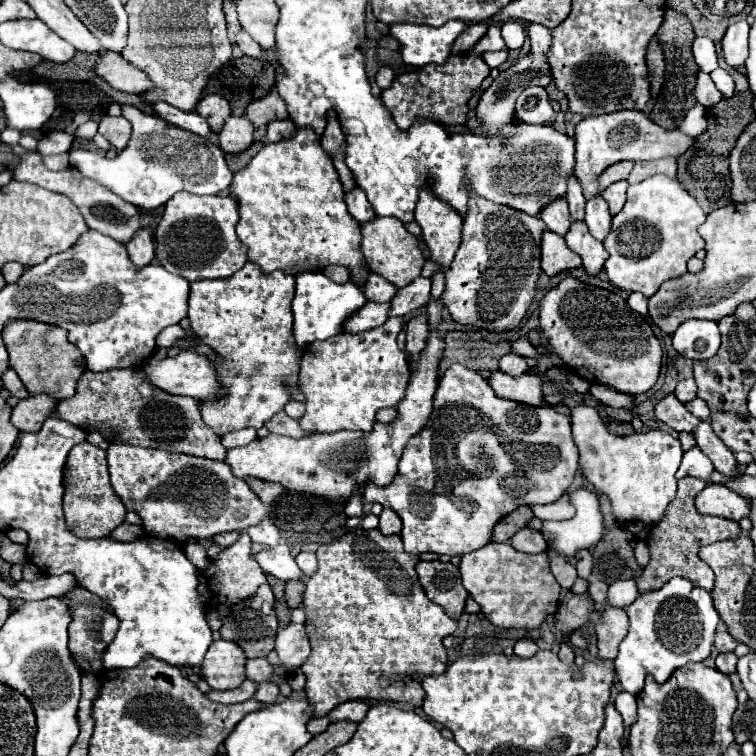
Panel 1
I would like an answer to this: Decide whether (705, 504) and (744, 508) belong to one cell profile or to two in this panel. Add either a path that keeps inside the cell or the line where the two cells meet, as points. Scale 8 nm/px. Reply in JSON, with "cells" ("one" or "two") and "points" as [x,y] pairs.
{"cells":"one","points":[[725,500]]}

